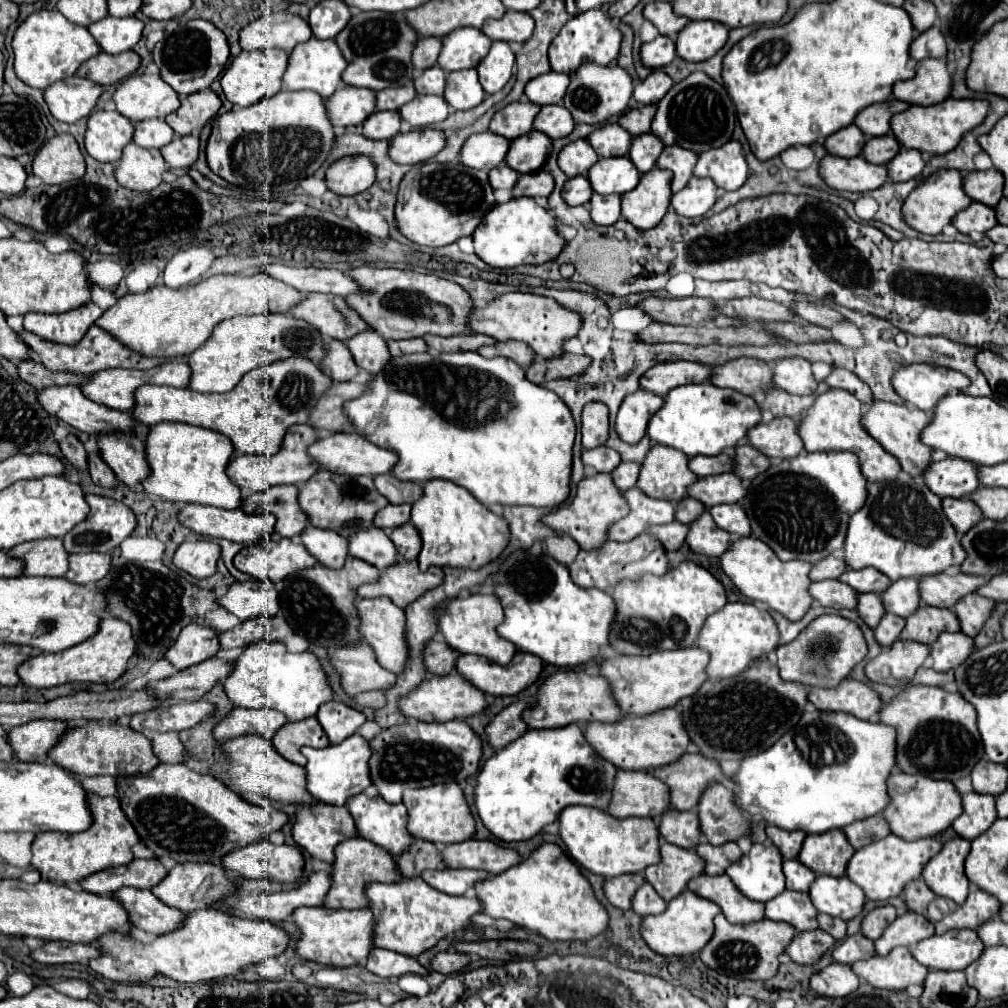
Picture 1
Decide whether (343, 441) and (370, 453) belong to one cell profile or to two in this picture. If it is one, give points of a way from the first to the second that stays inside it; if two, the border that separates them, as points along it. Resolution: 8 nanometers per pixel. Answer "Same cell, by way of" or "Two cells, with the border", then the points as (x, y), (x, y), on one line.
Same cell, by way of (366, 458)

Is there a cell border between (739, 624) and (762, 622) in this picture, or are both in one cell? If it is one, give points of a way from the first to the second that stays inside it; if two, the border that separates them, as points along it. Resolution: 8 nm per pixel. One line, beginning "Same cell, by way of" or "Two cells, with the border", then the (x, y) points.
Same cell, by way of (748, 624)

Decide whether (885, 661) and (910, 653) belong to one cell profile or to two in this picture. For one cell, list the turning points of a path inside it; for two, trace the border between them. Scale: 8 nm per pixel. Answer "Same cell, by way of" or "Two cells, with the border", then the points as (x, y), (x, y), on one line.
Same cell, by way of (898, 656)

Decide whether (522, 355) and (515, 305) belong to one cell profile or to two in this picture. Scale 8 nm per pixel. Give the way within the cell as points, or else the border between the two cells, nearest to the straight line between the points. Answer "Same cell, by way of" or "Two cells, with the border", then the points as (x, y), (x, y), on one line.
Two cells, with the border (495, 341), (515, 340), (525, 342), (534, 351), (535, 359)

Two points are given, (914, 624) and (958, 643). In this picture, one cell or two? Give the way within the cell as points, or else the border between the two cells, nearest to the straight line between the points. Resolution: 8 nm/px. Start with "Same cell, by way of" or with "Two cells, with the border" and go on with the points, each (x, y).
Two cells, with the border (930, 647), (937, 640), (937, 637), (942, 632), (946, 631), (954, 633), (960, 631)

